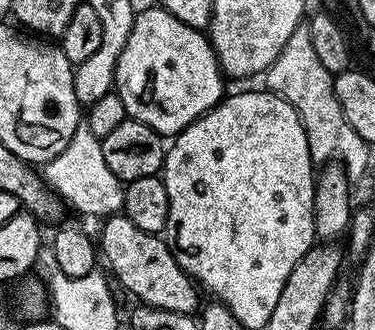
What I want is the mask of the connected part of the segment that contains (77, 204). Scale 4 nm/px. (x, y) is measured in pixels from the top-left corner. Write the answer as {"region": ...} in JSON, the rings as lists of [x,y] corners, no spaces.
{"region":[[[86,122],[76,128],[71,142],[57,158],[42,168],[42,175],[54,192],[82,214],[106,218],[123,209],[123,183],[117,178],[103,157],[101,139],[89,129]]]}

